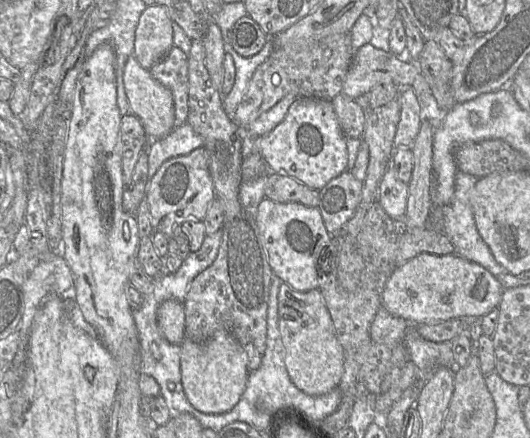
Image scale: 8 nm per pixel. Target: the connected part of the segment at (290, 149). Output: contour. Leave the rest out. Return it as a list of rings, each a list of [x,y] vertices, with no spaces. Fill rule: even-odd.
[[[301,97],[291,104],[283,121],[270,133],[254,138],[254,147],[271,172],[289,176],[312,189],[320,190],[349,170],[346,139],[332,101]]]

